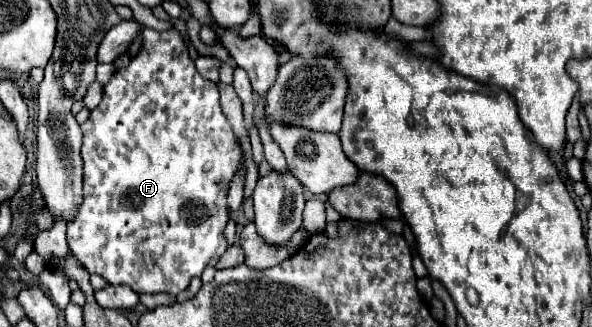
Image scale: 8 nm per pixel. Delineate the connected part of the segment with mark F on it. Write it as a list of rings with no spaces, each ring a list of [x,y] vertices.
[[[143,28],[143,48],[135,58],[131,58],[129,66],[123,70],[117,70],[109,84],[103,88],[103,100],[95,110],[91,110],[91,116],[85,124],[81,124],[83,132],[83,202],[81,208],[77,208],[77,216],[69,220],[67,224],[67,244],[71,252],[77,256],[77,260],[91,272],[91,274],[101,274],[109,284],[127,284],[131,286],[137,294],[157,294],[157,292],[169,292],[177,296],[183,292],[191,278],[201,276],[201,272],[207,266],[215,266],[217,260],[223,256],[227,250],[227,240],[225,240],[225,224],[229,220],[229,208],[227,208],[227,190],[229,182],[235,174],[235,168],[241,160],[239,146],[235,142],[235,134],[225,120],[221,106],[219,106],[219,90],[217,84],[201,78],[201,74],[195,70],[193,60],[189,58],[187,44],[179,36],[177,30],[165,30],[157,32],[151,28]]]

